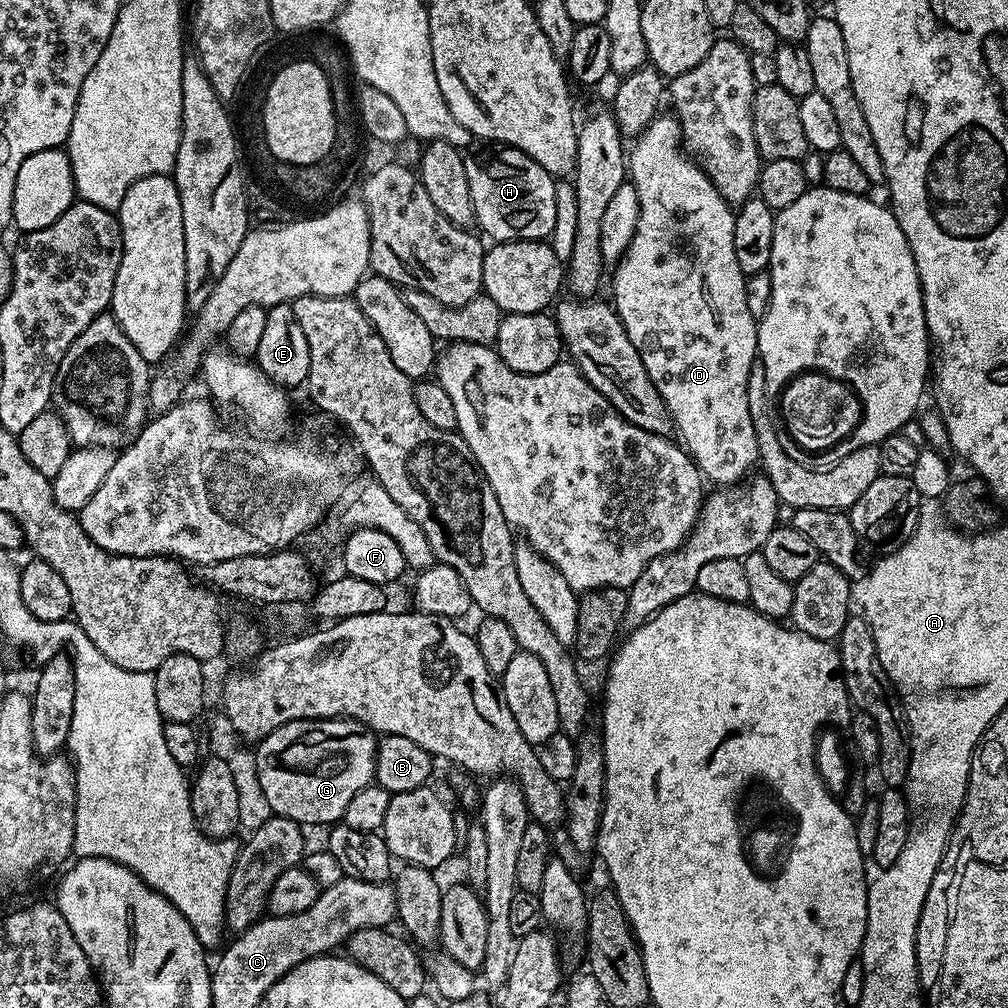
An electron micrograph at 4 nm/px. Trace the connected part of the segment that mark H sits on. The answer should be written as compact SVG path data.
M484 146L481 152L474 153L472 157L469 155L467 159L465 159L464 165L466 166L466 178L470 182L470 198L474 202L474 210L476 211L476 224L478 225L479 231L483 233L485 237L493 236L491 239L496 242L503 242L505 240L547 241L549 237L551 237L552 231L554 230L555 188L557 181L546 170L542 170L542 166L538 166L538 162L534 162L534 158L530 158L526 153L517 148L509 148L507 146Z

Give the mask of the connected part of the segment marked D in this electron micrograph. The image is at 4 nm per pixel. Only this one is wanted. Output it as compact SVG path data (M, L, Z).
M657 115L635 138L632 145L626 156L626 168L630 173L630 183L638 194L638 222L637 229L634 230L633 240L614 268L616 271L612 276L612 296L616 299L614 309L620 317L626 334L629 335L630 341L633 342L635 350L638 350L638 354L641 355L646 373L649 374L650 380L657 387L658 394L662 396L662 400L665 402L675 424L675 431L678 436L681 436L679 439L682 441L683 447L692 457L696 467L700 469L703 479L708 482L713 480L716 483L713 485L716 486L736 486L753 471L751 468L755 469L758 464L758 442L754 434L754 422L750 422L750 406L746 402L746 386L750 378L750 366L758 359L758 345L756 343L758 320L750 314L746 302L746 273L741 270L738 254L734 250L736 212L733 205L728 204L715 188L714 182L704 172L704 169L682 147L680 124L675 115Z

